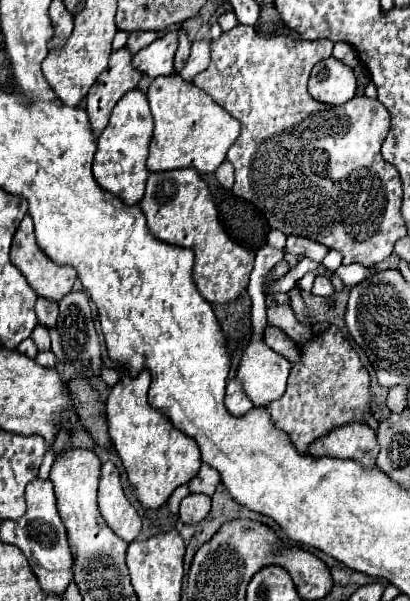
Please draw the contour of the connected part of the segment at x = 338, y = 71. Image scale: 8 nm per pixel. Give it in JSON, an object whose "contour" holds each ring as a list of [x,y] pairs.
{"contour":[[[336,58],[320,60],[312,70],[308,92],[318,102],[344,104],[356,92],[354,70]]]}

